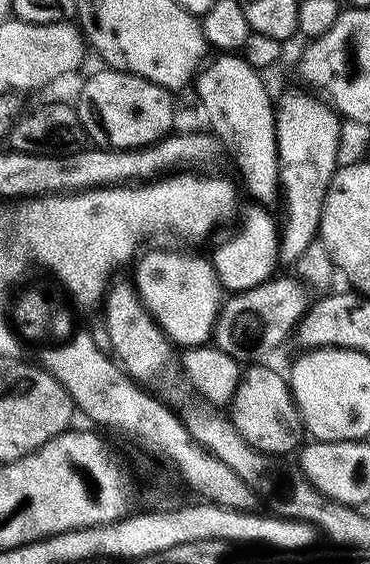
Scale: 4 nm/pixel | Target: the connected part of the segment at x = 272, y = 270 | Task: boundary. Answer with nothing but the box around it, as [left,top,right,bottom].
[210,205,281,292]

